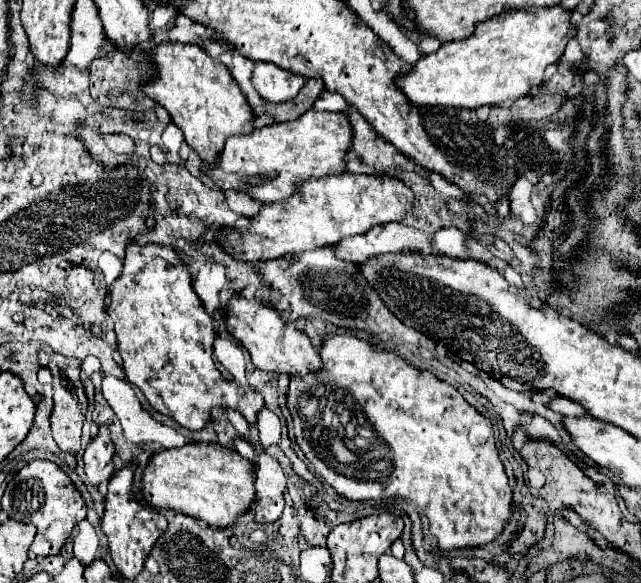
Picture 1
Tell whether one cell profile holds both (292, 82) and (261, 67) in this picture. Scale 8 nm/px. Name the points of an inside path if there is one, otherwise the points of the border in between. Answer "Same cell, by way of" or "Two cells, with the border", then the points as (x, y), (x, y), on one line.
Same cell, by way of (294, 89), (288, 93), (278, 74)

